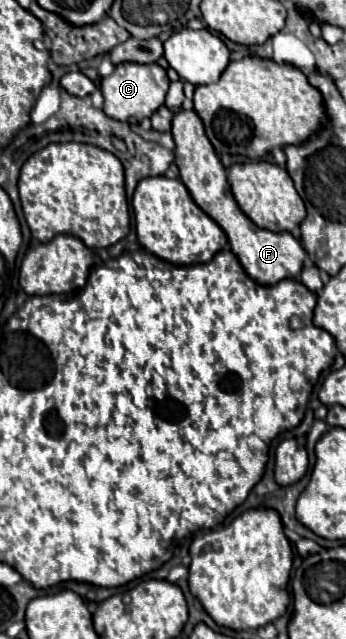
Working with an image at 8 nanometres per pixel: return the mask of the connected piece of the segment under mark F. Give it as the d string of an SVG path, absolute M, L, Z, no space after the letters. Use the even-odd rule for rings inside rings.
M183 109L173 115L173 125L171 125L171 135L175 139L175 163L179 167L181 181L189 189L193 201L211 217L215 219L221 229L225 231L231 251L237 255L241 261L243 269L251 275L261 285L275 285L283 279L295 279L301 273L301 267L305 263L305 249L301 243L291 235L291 233L271 233L261 227L257 227L235 203L229 183L227 183L227 173L225 167L221 165L211 141L205 135L203 123L199 115L193 109Z

